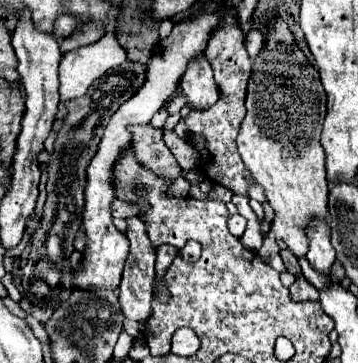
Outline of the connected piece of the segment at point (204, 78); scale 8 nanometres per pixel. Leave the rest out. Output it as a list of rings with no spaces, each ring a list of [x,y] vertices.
[[[198,56],[188,62],[184,76],[180,78],[180,90],[186,94],[192,108],[204,110],[218,100],[218,86],[212,78],[212,66],[204,56]]]

